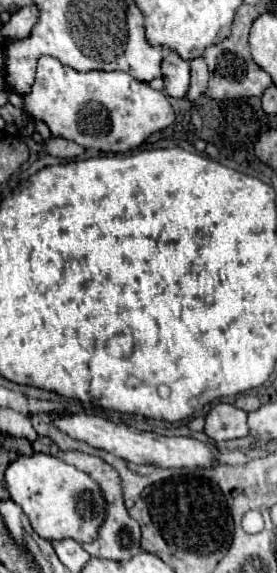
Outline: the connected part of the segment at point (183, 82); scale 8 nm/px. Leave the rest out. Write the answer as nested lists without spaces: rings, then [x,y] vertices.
[[[167,51],[161,63],[163,71],[163,81],[165,81],[165,91],[171,97],[185,97],[189,89],[189,63],[181,59],[175,51]]]

